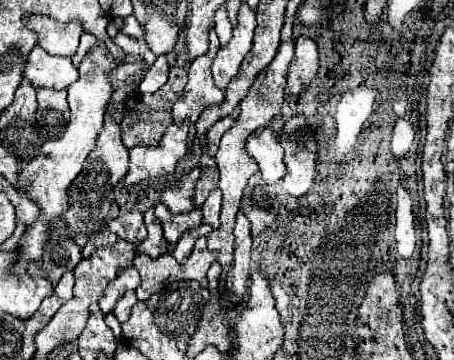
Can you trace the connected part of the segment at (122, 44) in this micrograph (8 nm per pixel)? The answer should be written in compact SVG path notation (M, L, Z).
M118 32L114 42L118 47L122 48L125 53L133 56L136 56L137 53L140 54L144 62L147 63L147 67L156 60L155 54L151 53L151 50L144 41L137 41L137 38L127 37L127 35Z

